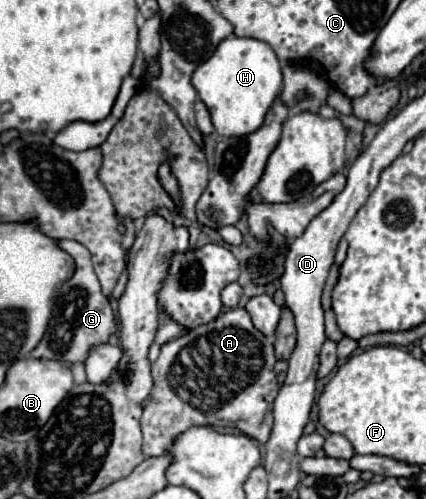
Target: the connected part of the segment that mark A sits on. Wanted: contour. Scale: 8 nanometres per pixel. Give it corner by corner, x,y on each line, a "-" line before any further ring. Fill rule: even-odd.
232,308
222,312
216,320
188,330
184,336
162,346
158,360
152,364
154,390
152,400
142,414
144,456
162,456
168,452
174,436
190,426
234,426
246,436
266,442
272,430
272,402
278,394
278,382
274,374
274,346
272,342
254,328
244,308

